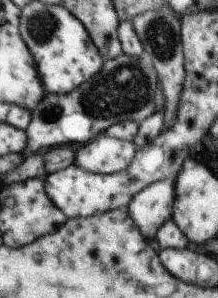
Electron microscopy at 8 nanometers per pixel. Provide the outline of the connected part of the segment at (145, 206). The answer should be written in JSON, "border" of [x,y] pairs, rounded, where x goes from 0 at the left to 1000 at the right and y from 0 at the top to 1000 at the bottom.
{"border":[[[720,607],[633,644],[587,685],[583,718],[647,785],[711,812],[729,762],[789,732],[803,611]]]}

